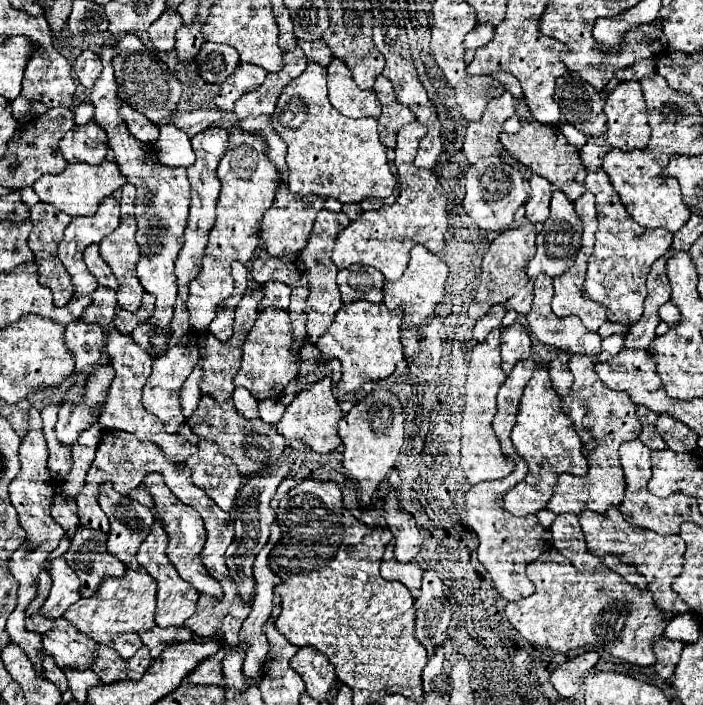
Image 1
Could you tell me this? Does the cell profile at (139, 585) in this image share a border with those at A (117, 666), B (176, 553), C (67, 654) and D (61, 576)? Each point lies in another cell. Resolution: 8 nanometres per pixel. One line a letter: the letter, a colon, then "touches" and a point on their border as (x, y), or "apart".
A: touches (117, 653)
B: apart
C: touches (80, 631)
D: touches (70, 605)

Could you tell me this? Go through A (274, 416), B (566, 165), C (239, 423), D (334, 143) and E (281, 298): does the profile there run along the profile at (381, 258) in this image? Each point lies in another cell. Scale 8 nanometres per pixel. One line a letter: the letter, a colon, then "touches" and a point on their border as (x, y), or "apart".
A: apart
B: apart
C: apart
D: touches (395, 178)
E: apart

